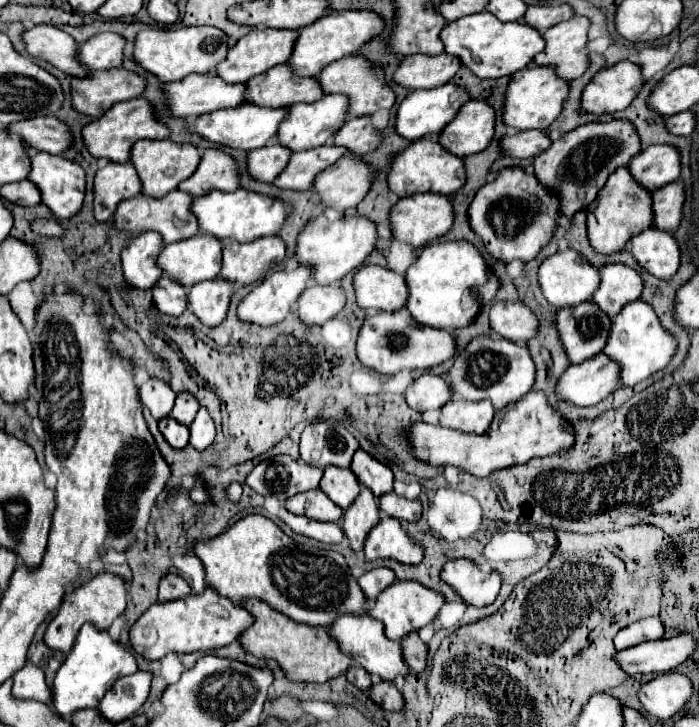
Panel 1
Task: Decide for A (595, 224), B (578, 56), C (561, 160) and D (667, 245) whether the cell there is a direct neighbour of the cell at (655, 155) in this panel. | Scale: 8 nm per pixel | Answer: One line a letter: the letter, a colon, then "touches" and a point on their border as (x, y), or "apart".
A: touches (635, 180)
B: apart
C: touches (631, 158)
D: apart

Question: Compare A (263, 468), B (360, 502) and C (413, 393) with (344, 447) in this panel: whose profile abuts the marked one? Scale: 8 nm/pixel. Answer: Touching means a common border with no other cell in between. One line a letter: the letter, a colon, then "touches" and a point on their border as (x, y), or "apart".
A: touches (310, 465)
B: apart
C: apart

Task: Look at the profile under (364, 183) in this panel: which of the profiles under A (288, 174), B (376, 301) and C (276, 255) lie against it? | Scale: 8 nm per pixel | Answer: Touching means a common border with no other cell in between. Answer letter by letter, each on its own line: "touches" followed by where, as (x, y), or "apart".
A: touches (325, 168)
B: apart
C: apart

